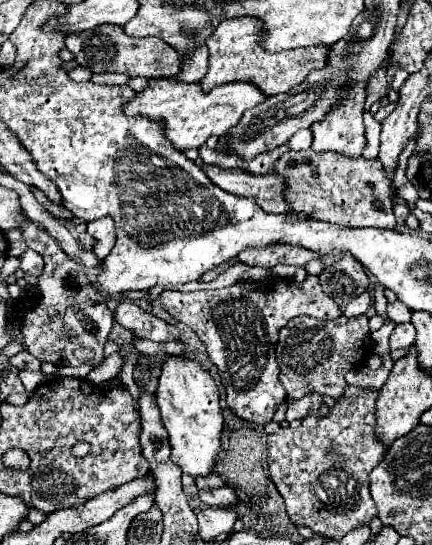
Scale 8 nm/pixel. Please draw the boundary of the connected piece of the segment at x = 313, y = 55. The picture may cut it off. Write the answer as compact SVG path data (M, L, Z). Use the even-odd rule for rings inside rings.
M240 16L234 20L222 20L212 36L206 40L210 50L210 68L204 76L202 90L210 92L218 84L226 82L252 82L266 96L274 96L280 92L288 92L296 84L304 82L312 70L325 66L328 58L326 46L296 48L283 52L266 52L262 44L258 44L258 20L250 20L250 16Z

